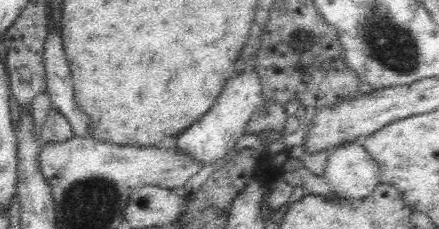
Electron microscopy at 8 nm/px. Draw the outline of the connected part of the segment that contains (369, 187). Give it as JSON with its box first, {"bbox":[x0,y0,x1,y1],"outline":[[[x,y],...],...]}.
{"bbox":[324,143,380,200],"outline":[[[345,143],[328,157],[324,177],[339,198],[360,200],[374,192],[380,181],[379,167],[364,146]]]}

